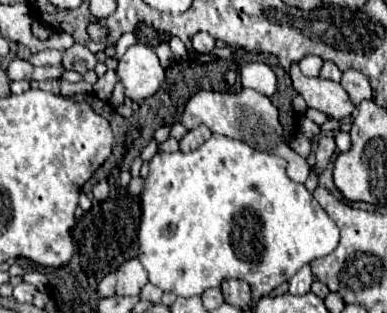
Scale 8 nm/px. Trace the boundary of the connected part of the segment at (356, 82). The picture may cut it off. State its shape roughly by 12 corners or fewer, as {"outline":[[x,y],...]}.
{"outline":[[355,69],[343,73],[341,87],[351,103],[371,99],[369,81]]}

